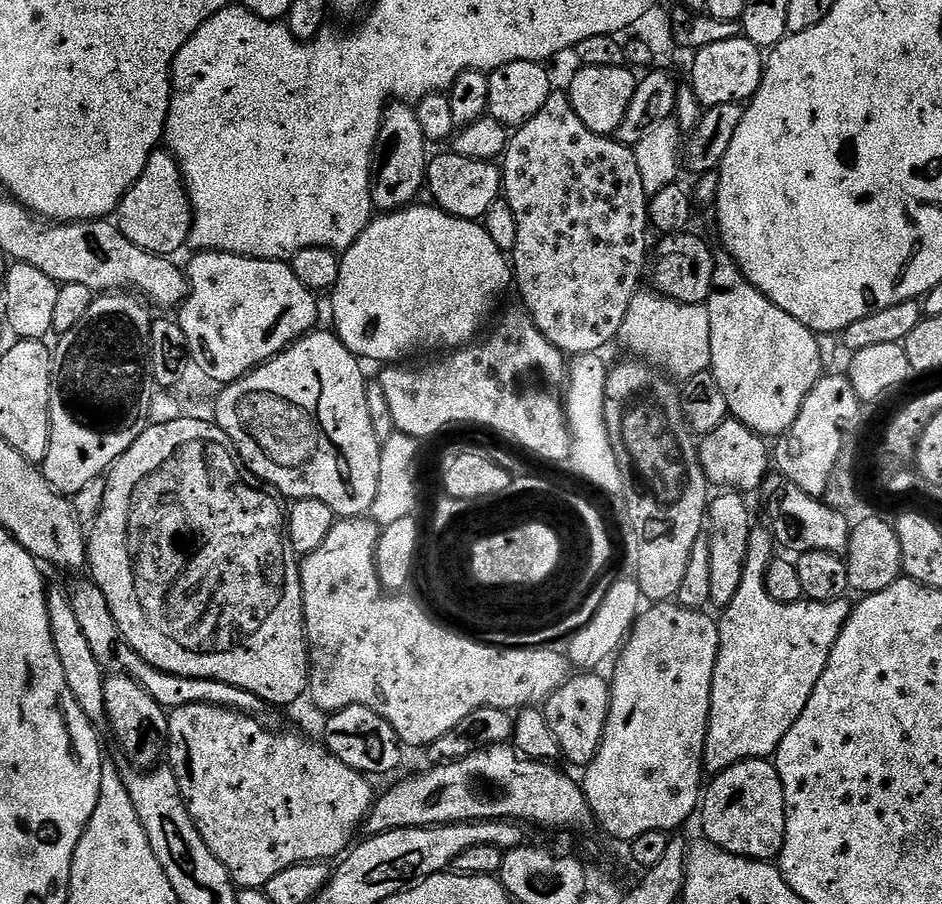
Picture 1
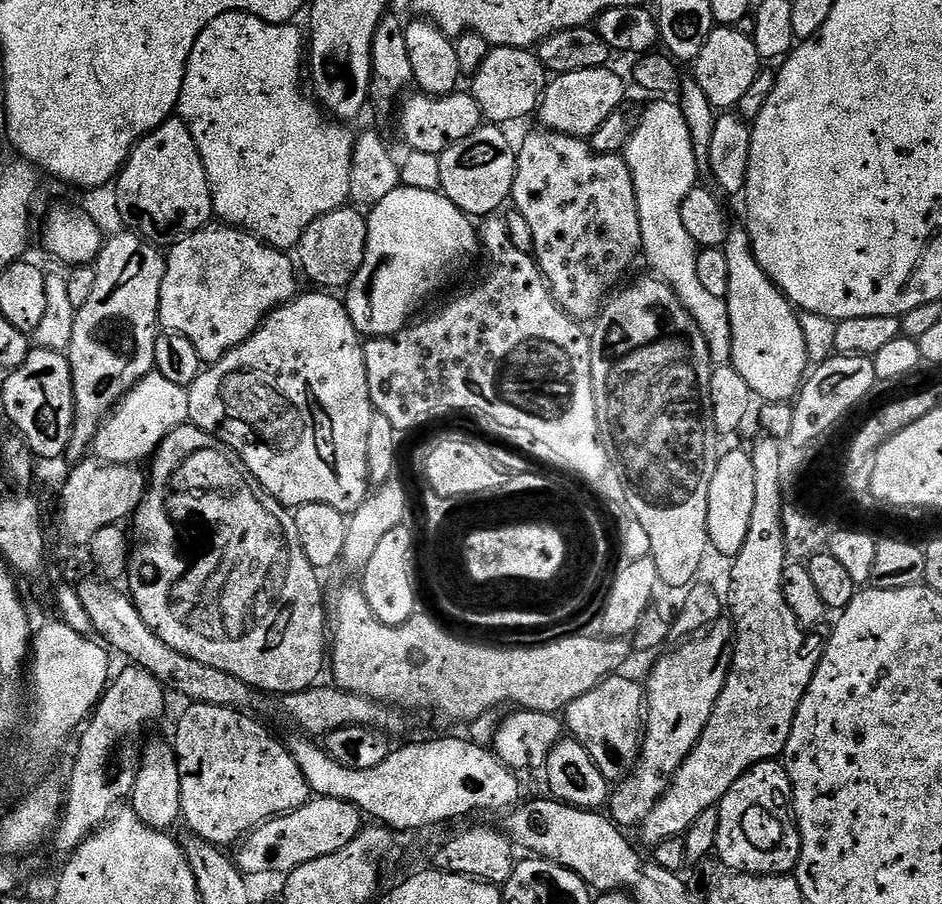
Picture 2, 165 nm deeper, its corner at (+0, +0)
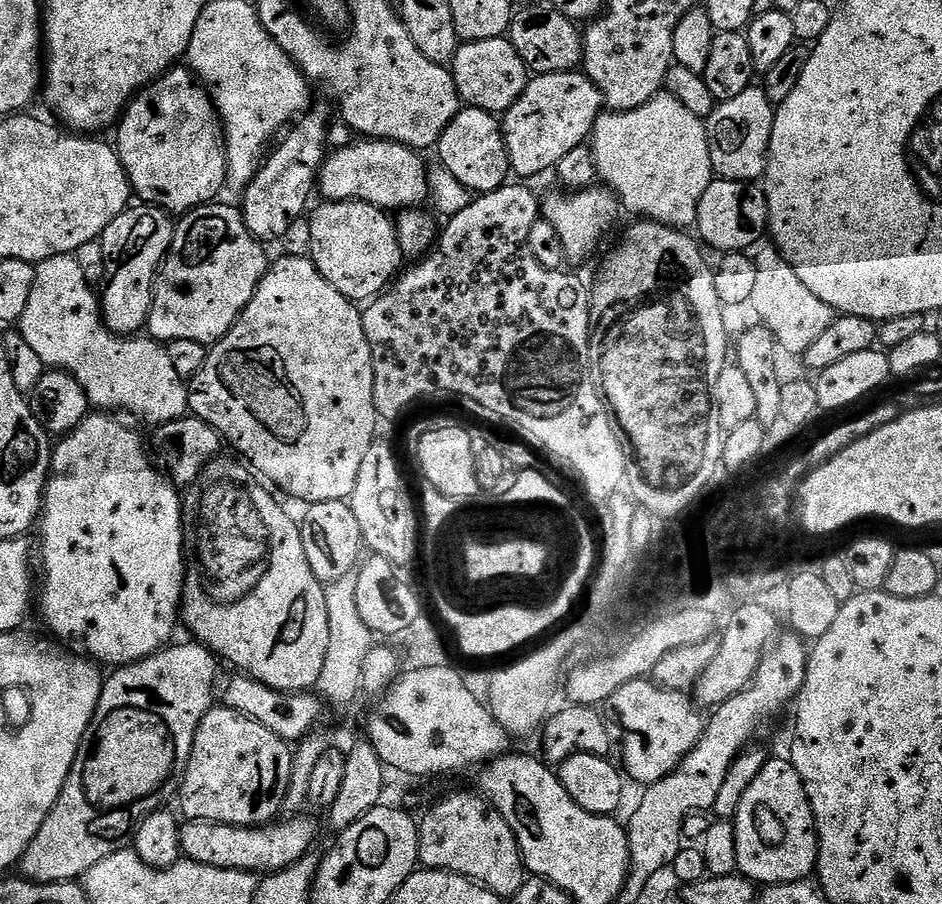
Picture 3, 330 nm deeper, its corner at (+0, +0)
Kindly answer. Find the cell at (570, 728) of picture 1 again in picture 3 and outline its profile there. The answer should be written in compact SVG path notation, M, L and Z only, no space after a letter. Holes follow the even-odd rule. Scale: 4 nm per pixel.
M648 678L631 680L619 688L606 701L606 716L618 733L618 752L620 748L620 756L624 759L622 768L627 779L647 786L671 774L702 738L706 716L699 711L703 712L691 695L671 692Z

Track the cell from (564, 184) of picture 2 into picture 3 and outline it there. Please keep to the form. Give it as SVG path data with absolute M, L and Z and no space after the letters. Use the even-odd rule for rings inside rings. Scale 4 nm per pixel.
M593 186L583 190L555 190L542 200L542 216L554 226L558 242L562 242L565 261L580 264L596 252L596 247L604 240L604 235L622 216L622 205L615 192L604 186Z

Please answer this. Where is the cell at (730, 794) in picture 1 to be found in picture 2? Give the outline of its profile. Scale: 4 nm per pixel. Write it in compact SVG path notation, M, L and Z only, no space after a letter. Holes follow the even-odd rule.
M779 759L763 760L755 764L749 772L742 774L734 786L719 802L718 838L715 855L719 863L728 867L732 874L745 876L787 876L795 873L800 857L800 832L792 810L792 783L788 772Z

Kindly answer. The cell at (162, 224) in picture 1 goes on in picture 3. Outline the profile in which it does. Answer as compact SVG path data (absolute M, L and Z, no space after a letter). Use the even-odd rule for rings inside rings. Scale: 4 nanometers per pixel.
M173 66L168 69L164 75L159 76L152 81L147 88L141 88L132 98L132 103L124 110L124 115L120 117L115 125L114 133L116 132L116 140L114 139L114 147L118 158L122 162L122 166L128 175L128 181L132 183L132 190L135 199L141 205L160 208L162 211L169 214L183 214L193 212L195 208L201 208L204 204L213 203L217 199L216 196L228 184L228 159L226 158L226 150L224 149L224 126L220 115L216 113L216 108L212 104L212 97L208 95L208 91L203 84L196 79L195 75L187 67Z

